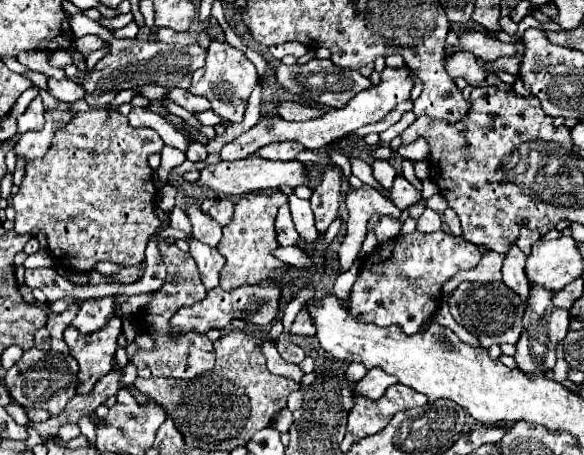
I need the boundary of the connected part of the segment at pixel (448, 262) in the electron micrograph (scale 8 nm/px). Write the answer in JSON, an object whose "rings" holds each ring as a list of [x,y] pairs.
{"rings":[[[417,230],[413,234],[397,234],[395,238],[381,242],[375,252],[363,260],[351,290],[349,308],[363,322],[377,326],[399,324],[405,334],[415,334],[437,314],[443,284],[459,270],[475,268],[481,256],[479,246],[445,230],[433,234],[423,234]]]}

